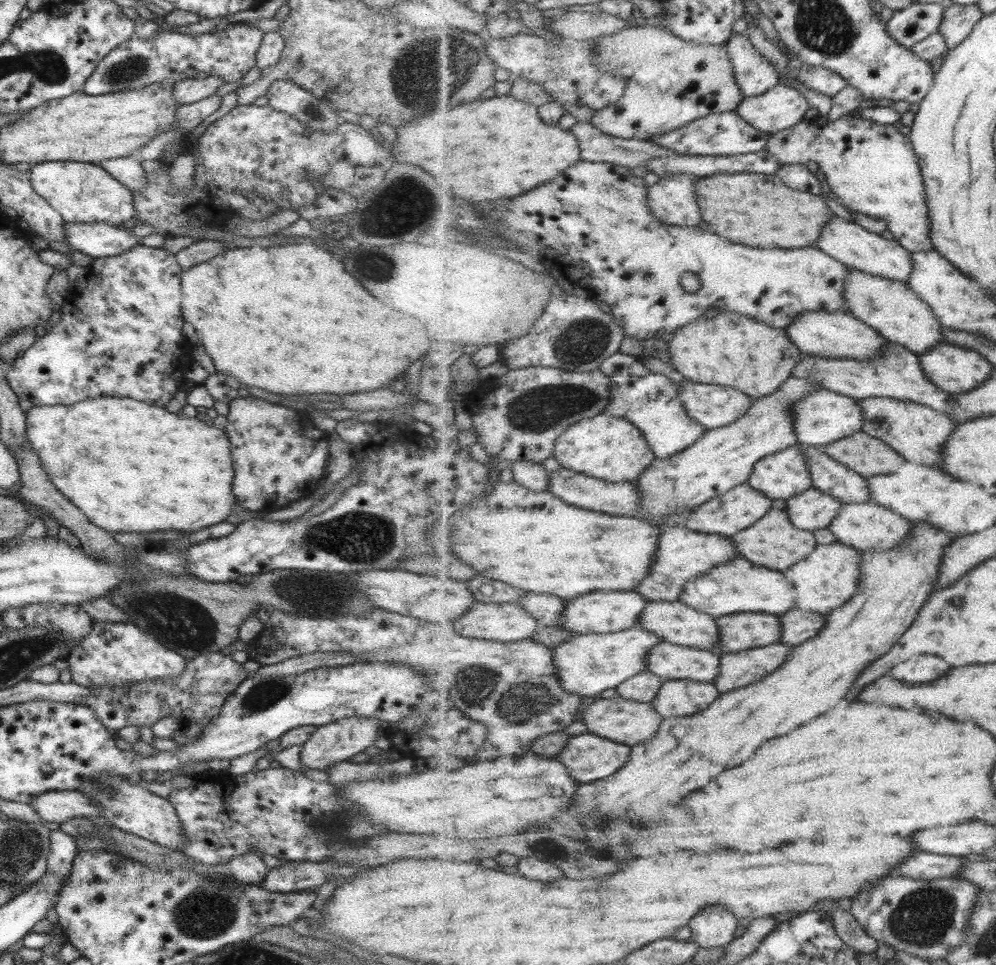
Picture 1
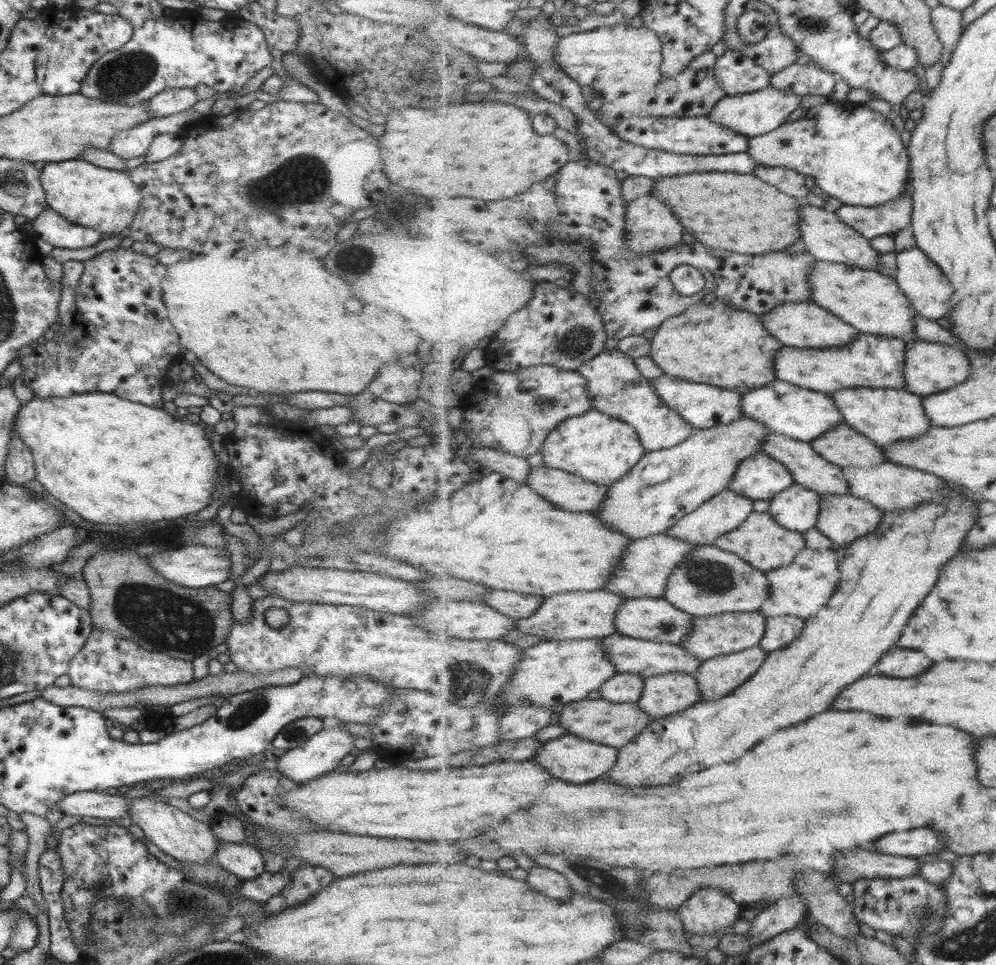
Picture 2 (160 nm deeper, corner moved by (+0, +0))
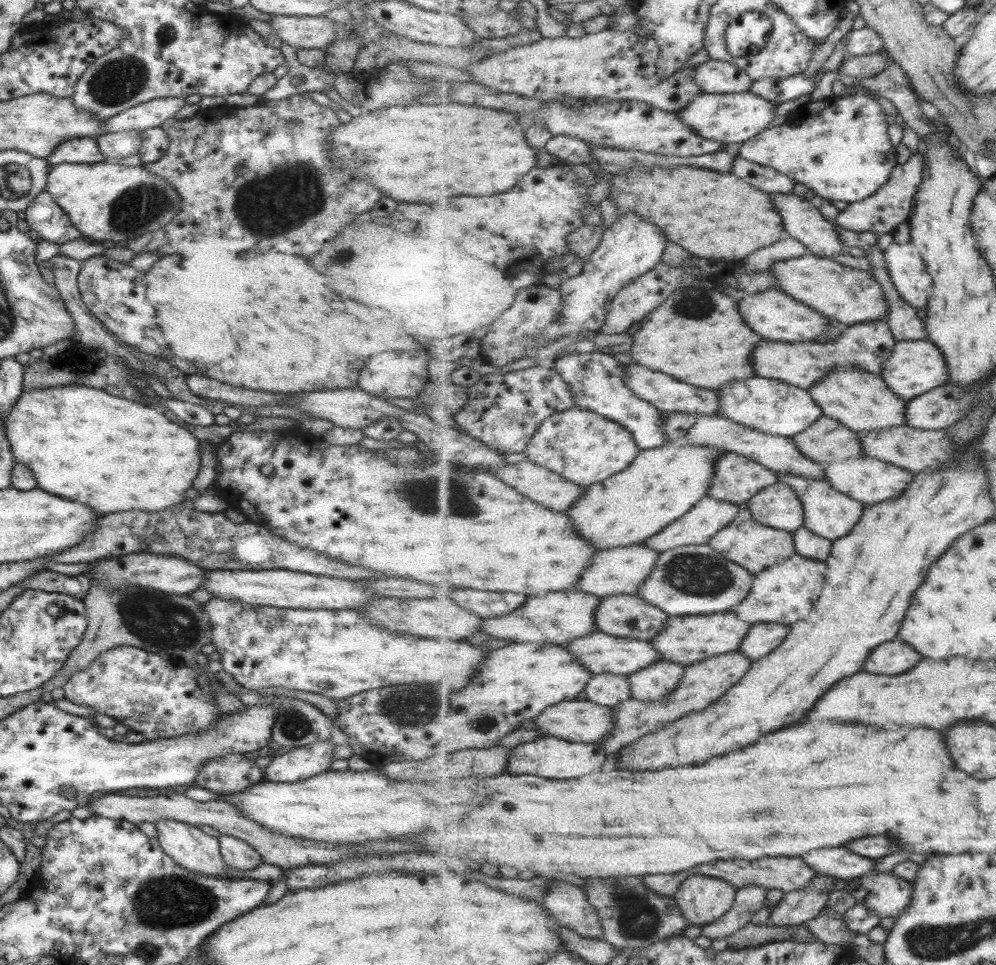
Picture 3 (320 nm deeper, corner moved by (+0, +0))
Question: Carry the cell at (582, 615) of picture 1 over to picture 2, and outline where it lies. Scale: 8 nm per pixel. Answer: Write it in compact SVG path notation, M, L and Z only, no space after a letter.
M607 589L564 592L546 597L544 603L531 615L516 619L516 628L527 635L538 636L546 641L578 639L603 639L616 634L616 616L625 597Z

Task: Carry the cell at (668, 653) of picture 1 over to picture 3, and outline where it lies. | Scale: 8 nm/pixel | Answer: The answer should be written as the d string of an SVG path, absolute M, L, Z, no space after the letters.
M595 632L577 640L571 640L566 645L568 651L584 664L595 675L615 673L630 675L642 668L663 660L662 654L653 646L653 642L629 639L628 637L613 637L605 632Z

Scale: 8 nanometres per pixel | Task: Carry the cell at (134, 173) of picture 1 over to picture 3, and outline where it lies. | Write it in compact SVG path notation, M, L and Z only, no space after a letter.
M73 137L69 140L64 140L44 160L52 165L61 163L93 164L105 162L103 155L99 153L96 140L89 137Z

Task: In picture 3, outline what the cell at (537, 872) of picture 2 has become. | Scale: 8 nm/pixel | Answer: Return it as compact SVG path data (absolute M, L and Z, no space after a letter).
M551 880L548 894L542 905L565 928L581 936L601 939L604 926L596 908L590 903L587 892L565 880Z

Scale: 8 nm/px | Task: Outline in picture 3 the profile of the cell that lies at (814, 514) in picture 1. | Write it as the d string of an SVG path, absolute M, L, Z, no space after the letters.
M784 482L764 488L746 503L753 519L763 525L791 533L805 527L805 506Z

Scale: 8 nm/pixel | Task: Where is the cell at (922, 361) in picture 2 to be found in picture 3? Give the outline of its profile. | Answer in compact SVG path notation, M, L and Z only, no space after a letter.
M904 340L896 344L881 375L897 396L908 400L947 384L949 371L945 355L936 344L929 340Z

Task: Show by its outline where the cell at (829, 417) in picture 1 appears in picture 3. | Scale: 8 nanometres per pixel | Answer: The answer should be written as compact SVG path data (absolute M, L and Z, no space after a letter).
M753 377L724 384L718 389L720 414L759 432L792 437L816 423L823 409L809 394L808 389L782 380Z

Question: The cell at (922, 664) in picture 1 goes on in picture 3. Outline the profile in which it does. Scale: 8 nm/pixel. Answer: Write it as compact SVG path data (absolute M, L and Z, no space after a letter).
M899 638L877 646L865 661L863 670L878 675L898 675L912 670L923 655Z

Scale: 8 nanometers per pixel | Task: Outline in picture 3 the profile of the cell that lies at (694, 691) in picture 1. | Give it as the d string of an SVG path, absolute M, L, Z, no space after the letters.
M661 660L628 675L632 685L632 698L644 701L667 698L676 691L685 671L686 665Z

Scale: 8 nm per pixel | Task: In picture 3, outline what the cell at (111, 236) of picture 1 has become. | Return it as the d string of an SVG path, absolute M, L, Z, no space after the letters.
M43 188L24 208L24 220L37 240L63 244L75 238L82 238L80 232L70 223L68 216L53 202L52 196Z

